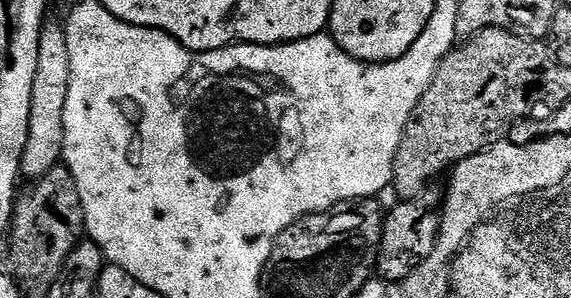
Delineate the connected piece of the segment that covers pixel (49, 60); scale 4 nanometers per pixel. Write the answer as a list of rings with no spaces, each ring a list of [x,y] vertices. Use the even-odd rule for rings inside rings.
[[[45,21],[42,40],[38,43],[38,73],[34,75],[34,100],[30,103],[30,140],[22,156],[21,175],[27,179],[44,178],[59,165],[64,152],[64,117],[66,92],[70,92],[70,48],[61,23]]]

